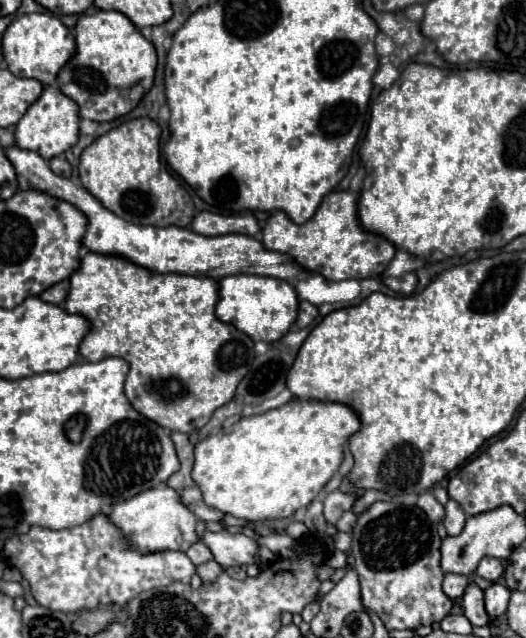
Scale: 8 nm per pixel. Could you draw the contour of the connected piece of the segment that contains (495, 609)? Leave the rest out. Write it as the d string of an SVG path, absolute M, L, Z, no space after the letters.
M492 583L486 591L484 591L484 599L486 599L486 611L490 619L496 619L498 615L506 613L508 601L510 601L510 589L502 583Z

